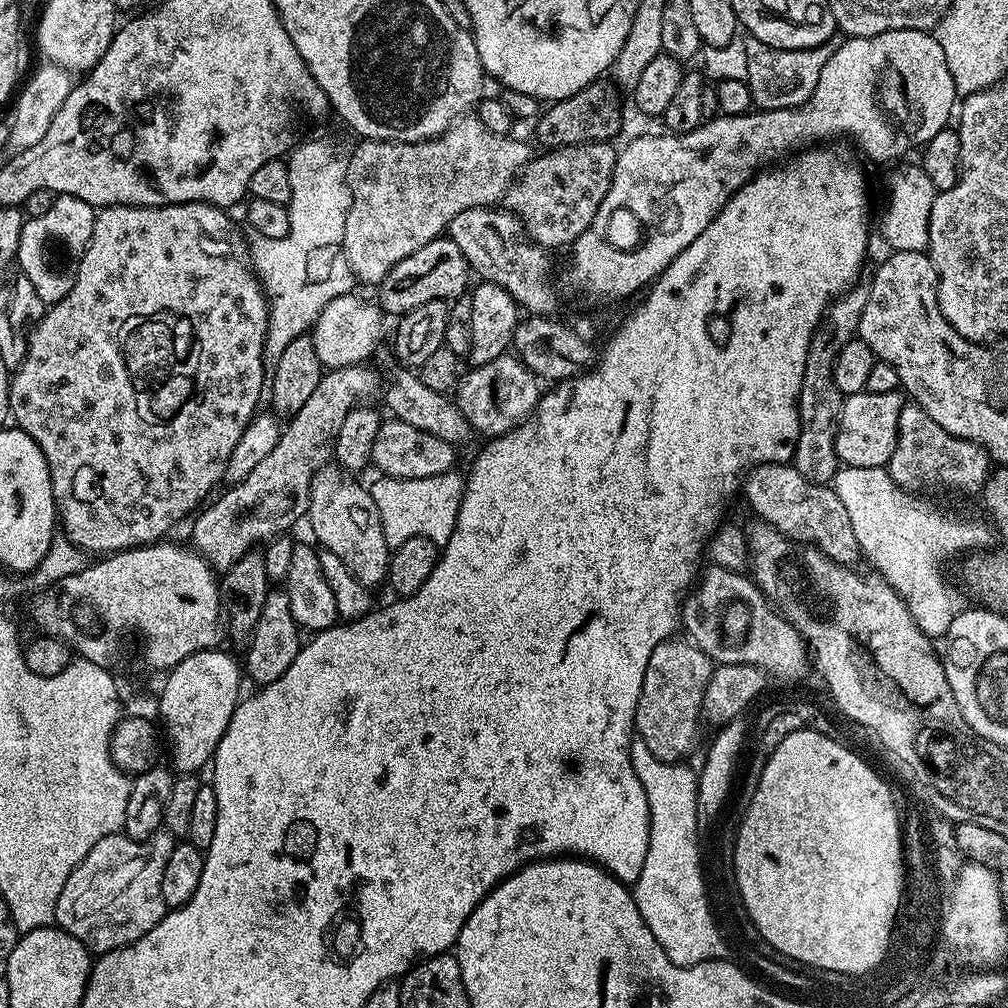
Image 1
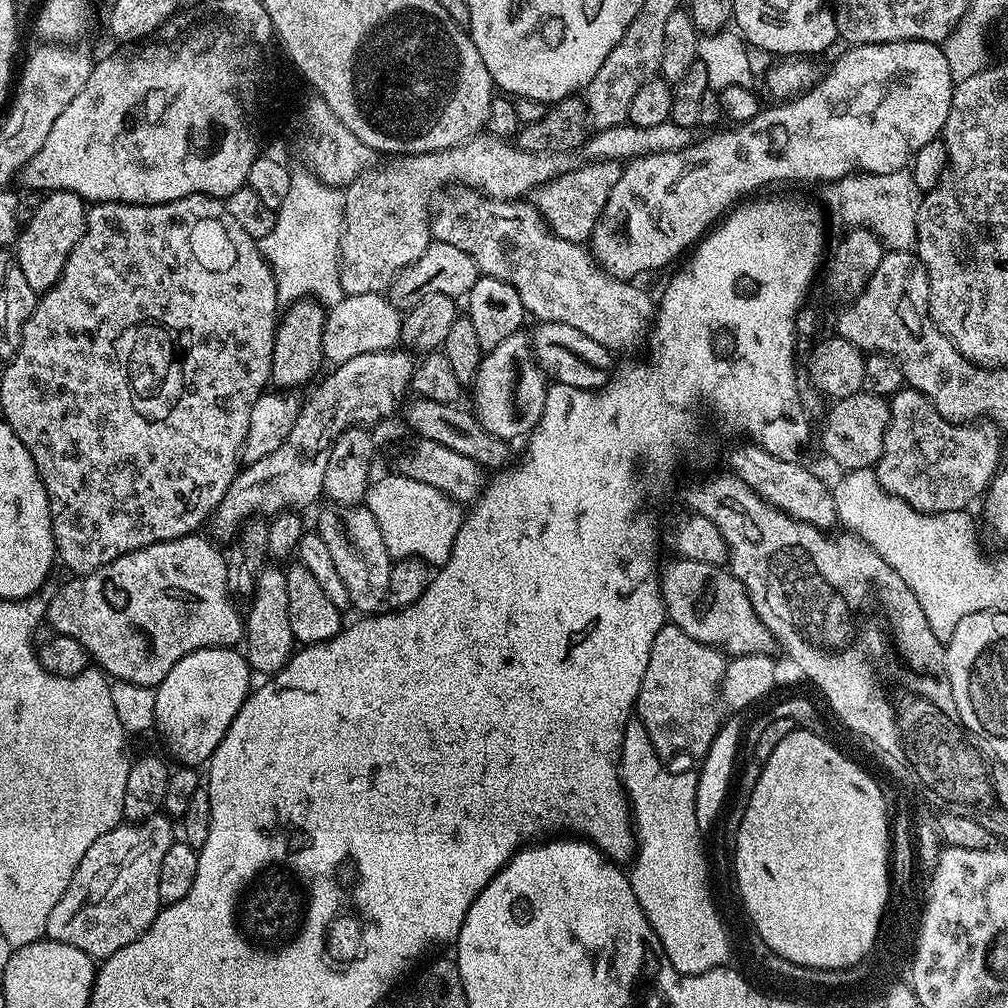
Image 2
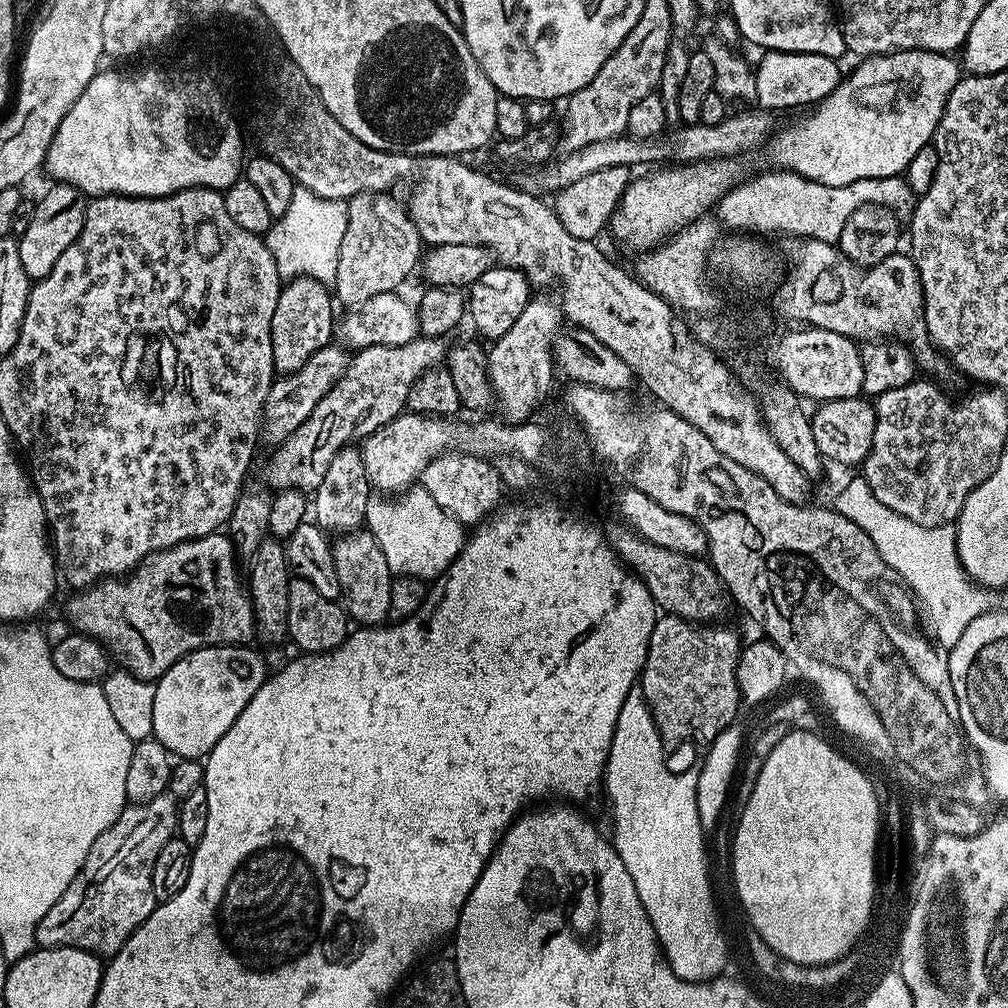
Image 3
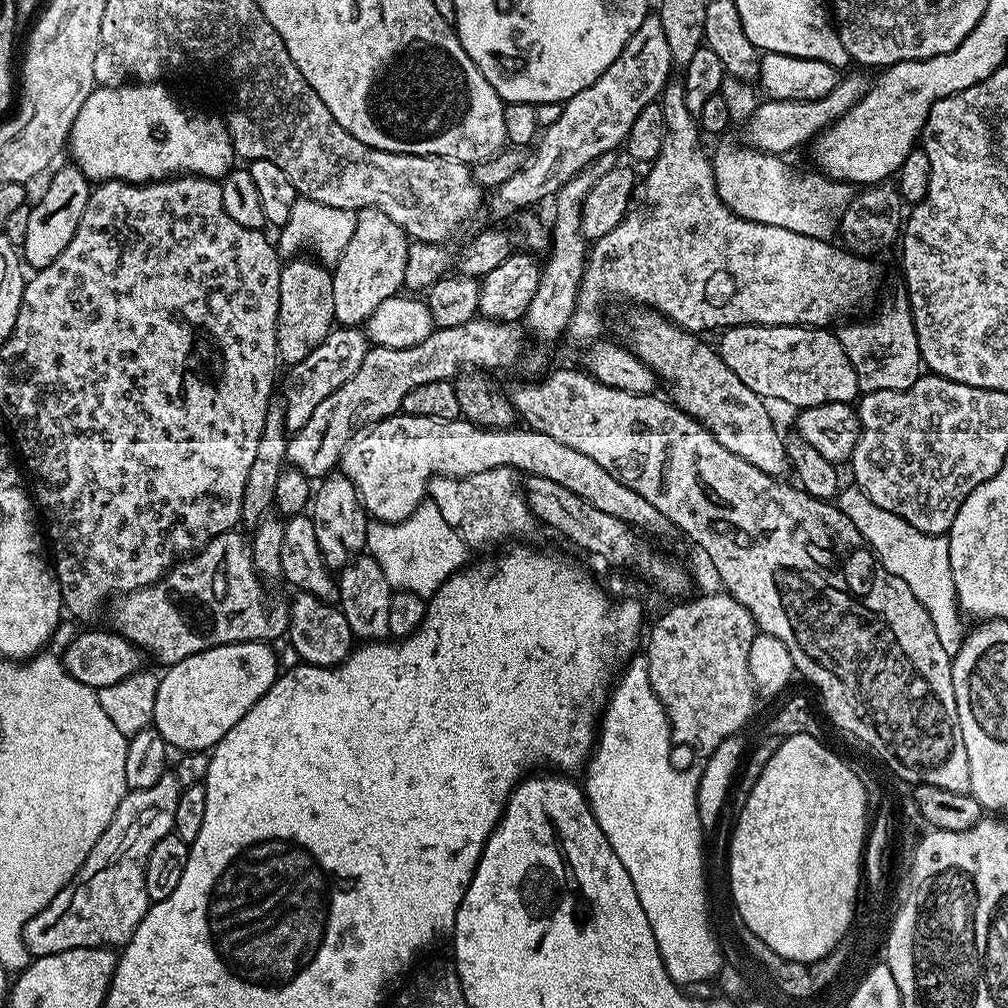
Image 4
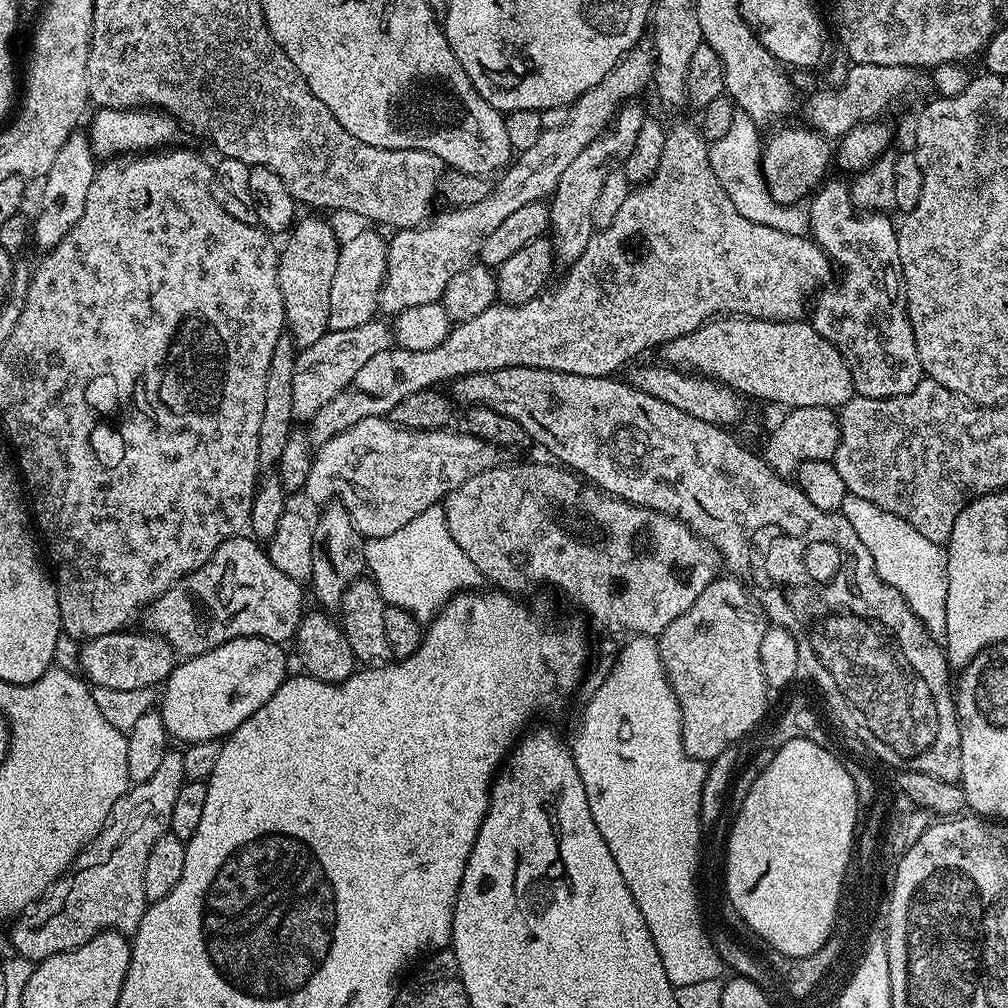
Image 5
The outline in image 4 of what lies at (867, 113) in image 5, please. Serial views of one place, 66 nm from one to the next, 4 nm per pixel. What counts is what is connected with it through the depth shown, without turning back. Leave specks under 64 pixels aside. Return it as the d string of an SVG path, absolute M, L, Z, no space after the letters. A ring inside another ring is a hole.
M856 72L841 77L834 90L817 101L765 99L758 104L756 112L742 124L743 143L760 152L787 154L791 148L796 148L807 140L808 143L815 141L824 129L836 123L865 95L869 83L868 78Z

